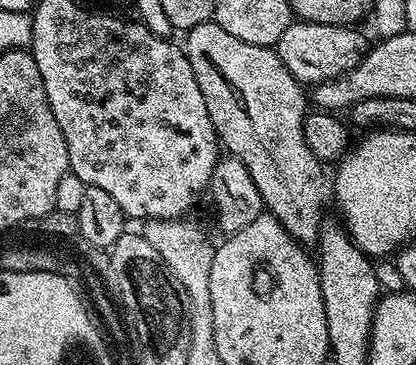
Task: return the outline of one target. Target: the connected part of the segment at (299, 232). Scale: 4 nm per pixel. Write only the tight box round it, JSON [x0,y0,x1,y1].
[184,20,325,247]

